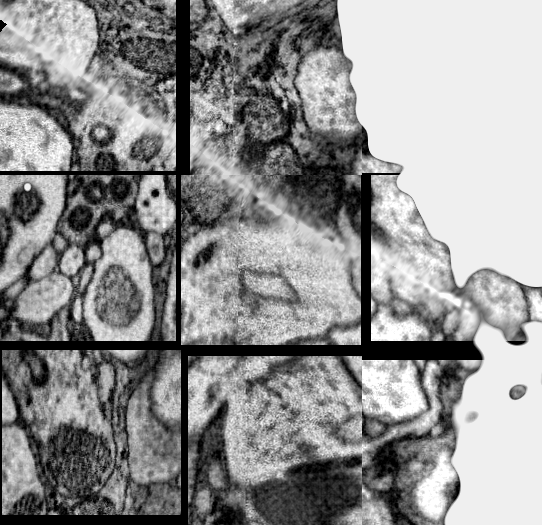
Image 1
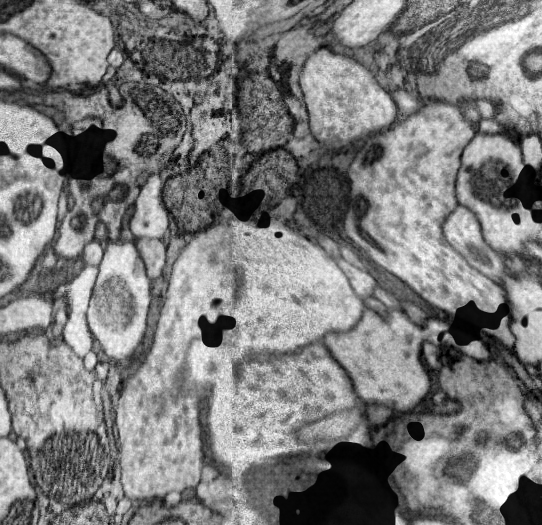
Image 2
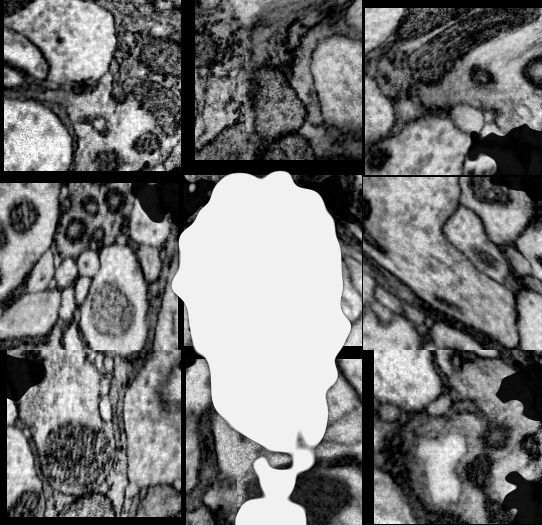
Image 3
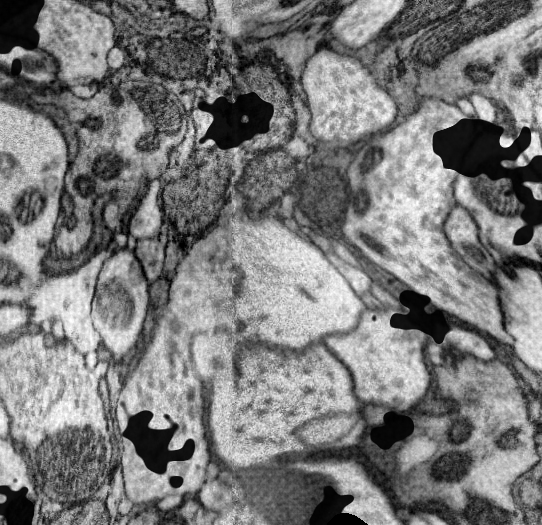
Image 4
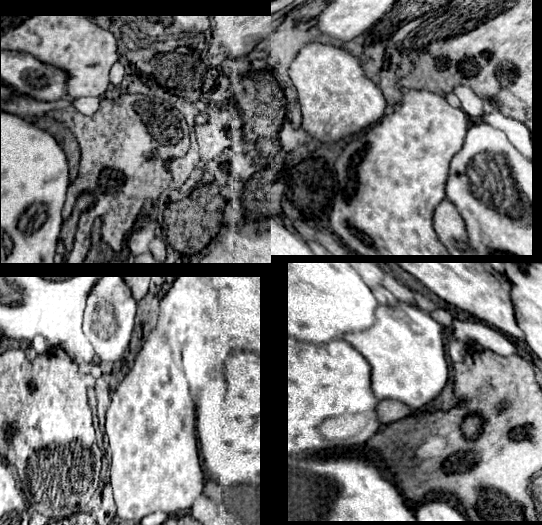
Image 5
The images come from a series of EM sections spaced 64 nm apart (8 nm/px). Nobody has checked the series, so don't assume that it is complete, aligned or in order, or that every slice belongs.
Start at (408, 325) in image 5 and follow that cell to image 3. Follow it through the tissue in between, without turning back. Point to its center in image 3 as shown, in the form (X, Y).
(395, 358)

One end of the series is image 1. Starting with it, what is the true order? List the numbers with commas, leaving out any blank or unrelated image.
1, 3, 2, 4, 5

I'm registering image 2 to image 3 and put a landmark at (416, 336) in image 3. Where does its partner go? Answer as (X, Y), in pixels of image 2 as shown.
(415, 334)

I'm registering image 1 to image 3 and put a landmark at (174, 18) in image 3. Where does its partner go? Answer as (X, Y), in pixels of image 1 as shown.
(159, 13)

